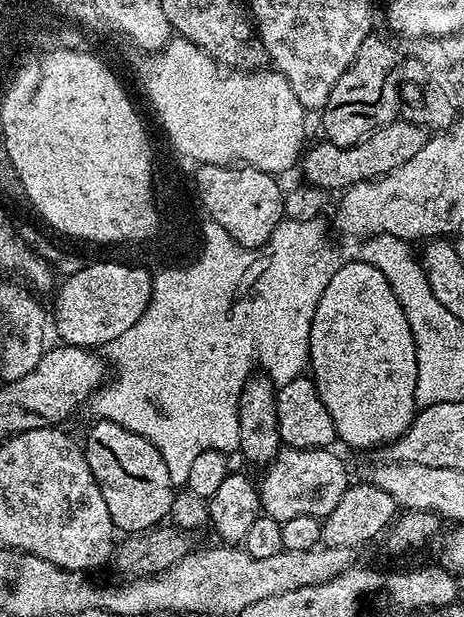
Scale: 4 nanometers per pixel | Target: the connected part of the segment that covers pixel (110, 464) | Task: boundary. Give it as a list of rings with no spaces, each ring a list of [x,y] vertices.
[[[103,420],[93,421],[88,435],[82,438],[86,464],[90,464],[90,472],[94,472],[94,480],[102,492],[102,500],[106,500],[106,508],[110,511],[110,520],[117,531],[125,530],[128,536],[144,533],[145,530],[153,530],[168,518],[170,504],[174,500],[176,490],[170,480],[170,468],[166,468],[166,460],[162,460],[162,452],[159,446],[150,444],[138,432],[130,432],[113,422]]]

